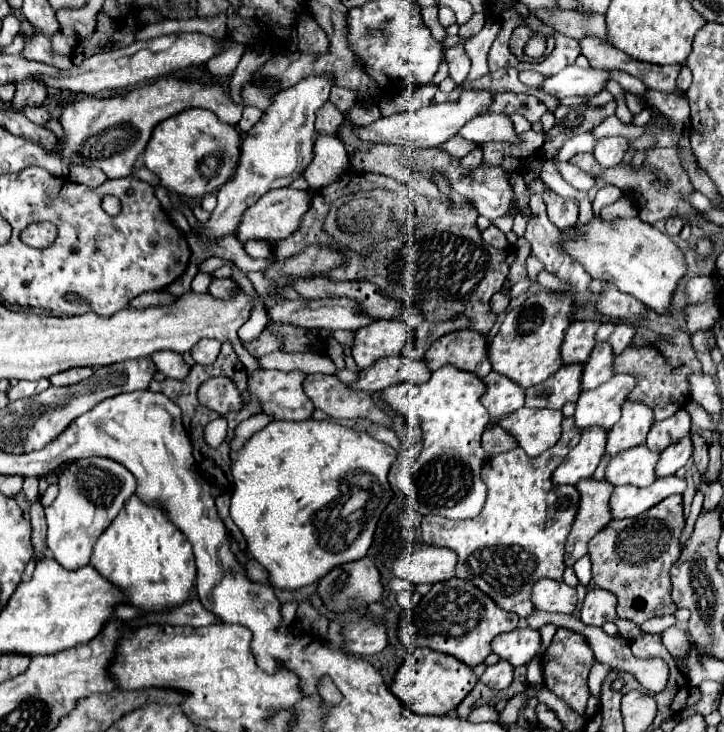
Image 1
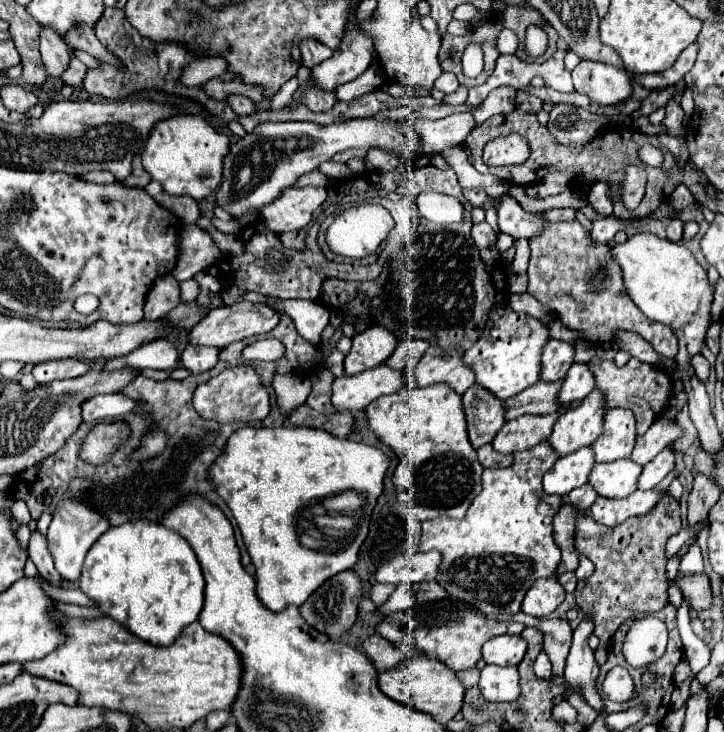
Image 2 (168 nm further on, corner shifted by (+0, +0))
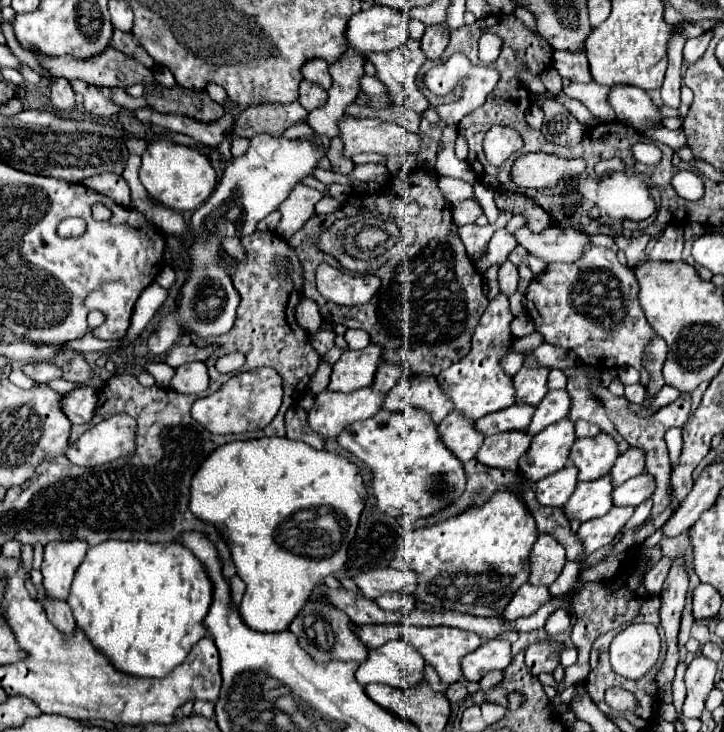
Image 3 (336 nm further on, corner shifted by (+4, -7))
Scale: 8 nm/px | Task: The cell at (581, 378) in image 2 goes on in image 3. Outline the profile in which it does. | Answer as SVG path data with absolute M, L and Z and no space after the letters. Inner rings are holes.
M565 388L547 392L547 396L541 400L541 404L535 410L535 416L533 416L527 432L539 434L547 426L563 420L569 410L571 410L571 396L567 396Z

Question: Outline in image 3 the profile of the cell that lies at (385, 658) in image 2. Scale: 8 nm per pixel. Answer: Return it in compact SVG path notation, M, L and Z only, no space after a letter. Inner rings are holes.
M391 640L369 650L367 660L355 672L361 686L379 682L395 688L409 688L423 680L425 660L403 640Z

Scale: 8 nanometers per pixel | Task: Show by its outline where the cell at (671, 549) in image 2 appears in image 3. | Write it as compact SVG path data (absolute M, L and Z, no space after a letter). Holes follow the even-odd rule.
M661 558L645 576L645 588L649 594L657 596L661 592L661 584L665 582L667 578L667 572L671 568L671 560L669 558Z

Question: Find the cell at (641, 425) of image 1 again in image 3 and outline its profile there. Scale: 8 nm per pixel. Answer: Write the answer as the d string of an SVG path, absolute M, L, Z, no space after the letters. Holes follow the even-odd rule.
M605 432L593 438L579 438L571 448L571 462L579 468L579 480L601 478L613 468L617 458L617 442Z

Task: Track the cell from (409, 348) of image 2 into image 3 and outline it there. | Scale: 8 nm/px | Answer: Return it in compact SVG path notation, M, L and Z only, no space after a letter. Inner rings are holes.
M383 362L377 368L377 374L375 374L375 380L373 380L371 388L377 390L377 392L387 394L397 384L401 374L403 374L403 366L401 364L387 364L387 362Z

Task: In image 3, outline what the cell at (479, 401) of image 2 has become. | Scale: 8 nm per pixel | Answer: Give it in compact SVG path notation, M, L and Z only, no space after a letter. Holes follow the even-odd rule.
M451 410L439 424L439 436L443 444L461 460L467 462L475 458L479 448L483 446L485 436L475 428L475 420L467 420L459 416L459 412Z

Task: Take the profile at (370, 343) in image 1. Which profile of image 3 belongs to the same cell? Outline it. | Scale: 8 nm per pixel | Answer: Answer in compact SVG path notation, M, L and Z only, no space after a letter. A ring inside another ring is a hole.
M369 344L363 350L345 350L343 356L333 366L329 390L353 392L371 386L377 366L381 364L379 360L381 354L383 348L379 348L379 344Z

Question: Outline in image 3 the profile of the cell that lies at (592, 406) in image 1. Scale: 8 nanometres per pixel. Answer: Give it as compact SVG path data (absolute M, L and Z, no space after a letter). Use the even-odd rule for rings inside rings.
M559 420L535 434L527 454L519 460L521 472L529 482L537 482L567 466L571 444L575 444L575 424L571 420Z

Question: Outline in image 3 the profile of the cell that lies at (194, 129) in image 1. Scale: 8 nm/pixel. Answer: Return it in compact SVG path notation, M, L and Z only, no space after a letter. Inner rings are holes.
M155 140L147 146L139 178L153 200L179 212L199 208L199 204L203 204L211 196L217 184L217 174L211 166L211 160L205 154L191 146L177 144L171 140Z

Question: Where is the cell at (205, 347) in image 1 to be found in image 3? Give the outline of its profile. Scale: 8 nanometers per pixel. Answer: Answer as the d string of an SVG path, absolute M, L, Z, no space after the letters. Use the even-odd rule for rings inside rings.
M189 362L175 370L171 388L185 394L201 394L209 386L209 372L205 362Z

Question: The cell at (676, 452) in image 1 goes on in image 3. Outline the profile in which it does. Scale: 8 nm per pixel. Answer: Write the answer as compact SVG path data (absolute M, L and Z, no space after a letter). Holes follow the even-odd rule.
M643 472L615 488L613 504L615 506L639 506L643 500L651 498L653 492L655 492L655 478L649 472Z

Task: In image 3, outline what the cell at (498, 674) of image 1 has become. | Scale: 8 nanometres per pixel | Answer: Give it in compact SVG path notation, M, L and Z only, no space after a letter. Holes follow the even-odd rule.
M493 670L493 672L485 674L485 676L479 680L479 686L481 686L481 690L491 690L491 688L499 686L501 682L503 682L503 672Z

